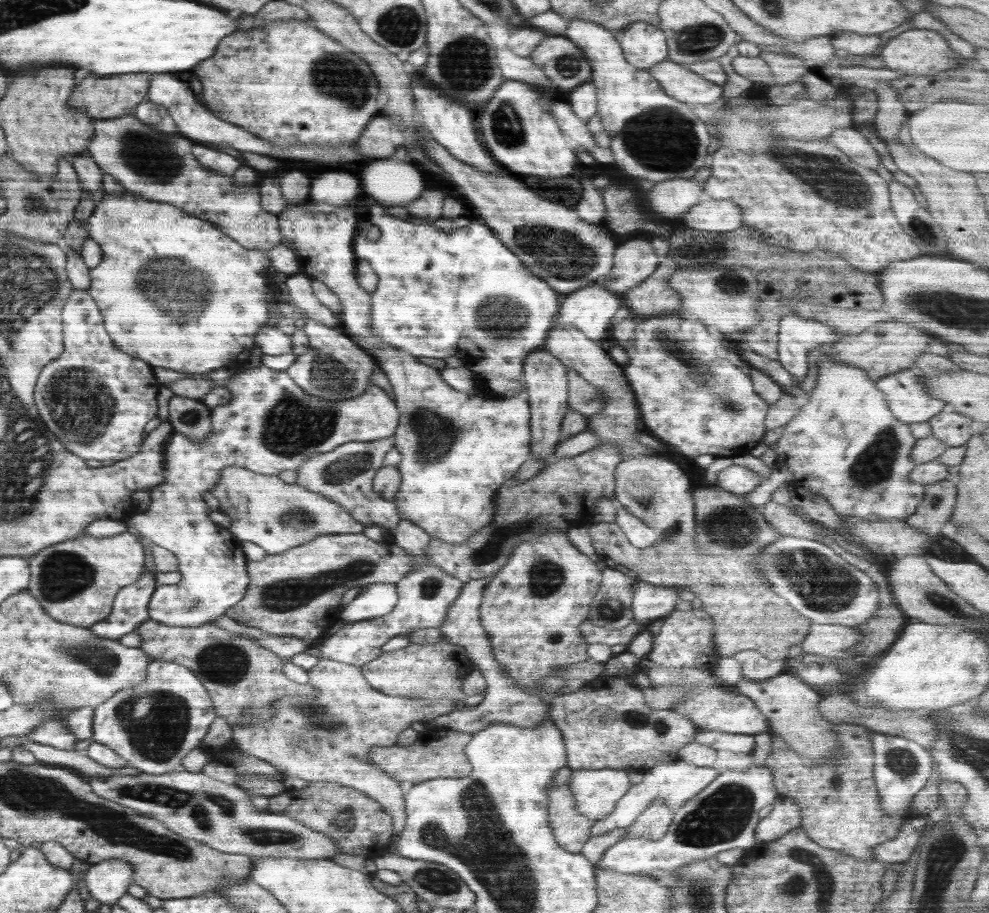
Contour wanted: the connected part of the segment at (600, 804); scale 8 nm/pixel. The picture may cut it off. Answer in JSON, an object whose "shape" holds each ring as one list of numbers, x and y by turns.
{"shape":[[572,770,569,787,575,803,574,811,592,821,608,817,632,784,622,770]]}

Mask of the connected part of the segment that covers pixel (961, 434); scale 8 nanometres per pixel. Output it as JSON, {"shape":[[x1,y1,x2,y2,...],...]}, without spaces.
{"shape":[[945,409,929,420,932,436,950,446,965,445,973,438,972,418]]}

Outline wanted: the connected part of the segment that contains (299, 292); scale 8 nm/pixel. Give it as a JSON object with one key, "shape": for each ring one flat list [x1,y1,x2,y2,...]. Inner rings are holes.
{"shape":[[297,272,289,276,284,284,290,304,301,308,309,318,331,329,342,326,340,316,318,301,311,288,311,280,306,274]]}

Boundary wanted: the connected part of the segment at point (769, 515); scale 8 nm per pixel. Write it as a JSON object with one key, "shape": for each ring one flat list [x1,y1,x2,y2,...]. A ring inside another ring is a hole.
{"shape":[[774,501,766,502,761,507,762,516,774,530,780,530,782,535,820,541,813,525,806,519,795,515,788,505]]}

